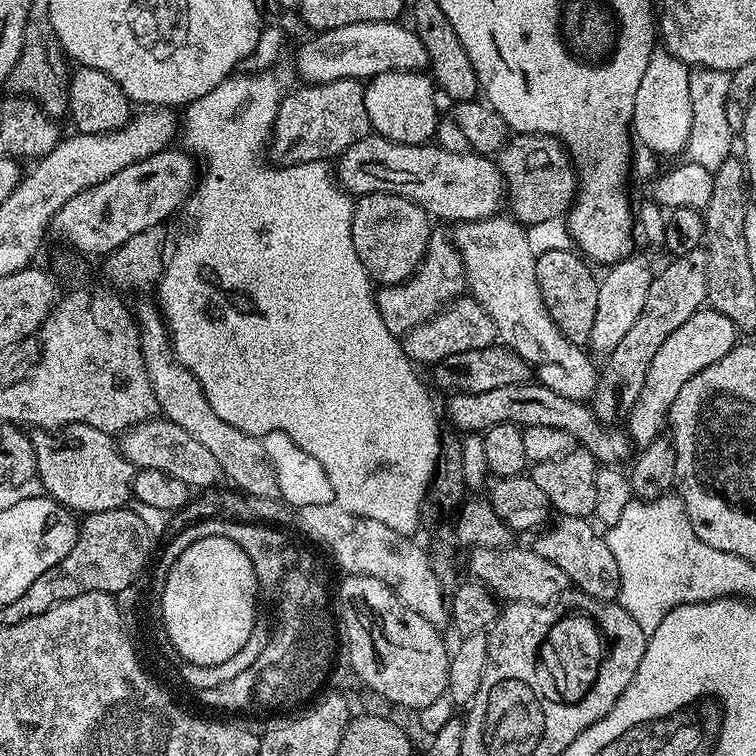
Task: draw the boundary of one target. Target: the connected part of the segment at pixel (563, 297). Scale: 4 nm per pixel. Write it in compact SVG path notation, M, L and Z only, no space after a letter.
M546 250L546 254L537 256L536 273L538 274L538 290L542 290L542 302L550 314L550 318L570 338L572 344L581 346L588 344L590 330L594 326L594 313L598 311L597 273L592 273L589 261L579 251Z

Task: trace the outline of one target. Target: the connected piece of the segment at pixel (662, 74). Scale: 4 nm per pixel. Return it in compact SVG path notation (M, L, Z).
M667 49L653 51L641 85L634 98L631 129L639 143L649 146L658 156L680 155L687 149L690 127L693 125L693 106L690 101L689 65L684 64Z

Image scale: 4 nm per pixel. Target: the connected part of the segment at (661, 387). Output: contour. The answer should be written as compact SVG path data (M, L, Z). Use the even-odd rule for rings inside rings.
M705 306L699 312L695 312L666 342L662 342L662 347L658 349L658 354L654 354L654 362L650 362L650 370L646 373L646 386L642 386L642 394L638 394L638 402L630 410L626 421L626 431L633 445L637 449L642 449L650 442L661 439L665 431L668 411L678 398L678 390L694 378L706 366L718 362L738 343L737 326L724 313L718 313L712 307Z

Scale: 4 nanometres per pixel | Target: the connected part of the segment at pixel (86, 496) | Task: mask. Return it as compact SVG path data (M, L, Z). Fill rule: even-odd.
M70 424L67 428L59 429L55 432L52 430L36 430L31 433L32 445L34 446L34 454L36 455L36 476L39 479L48 480L48 488L46 488L47 495L52 499L57 500L61 506L71 510L76 514L87 514L89 512L101 512L102 510L114 510L115 508L123 508L129 503L132 496L132 477L134 469L132 463L124 457L120 452L120 445L109 433L98 430L89 424Z

